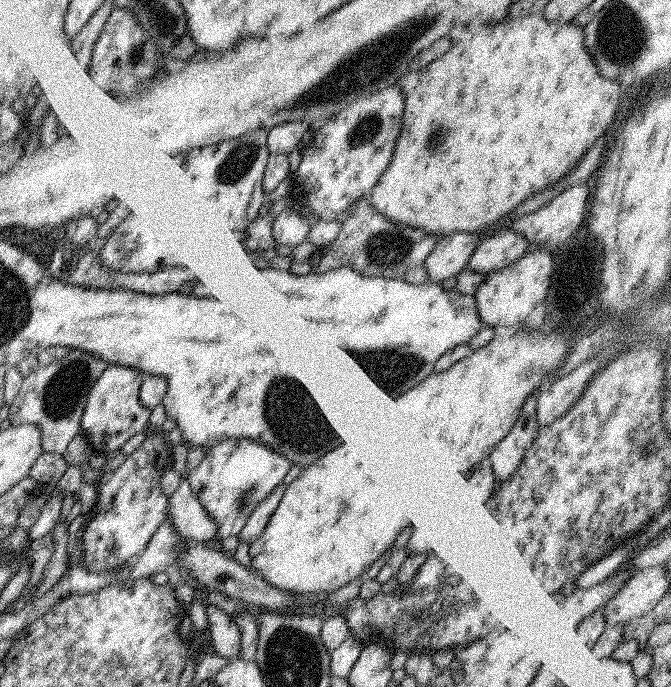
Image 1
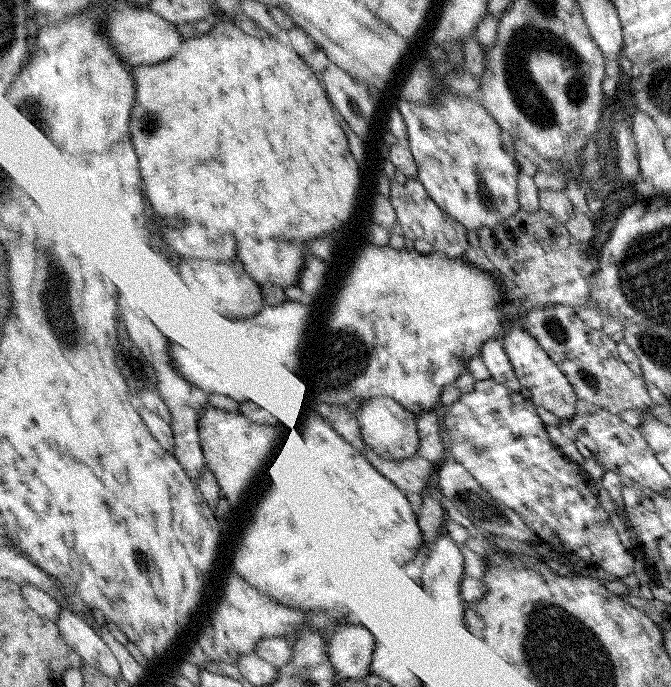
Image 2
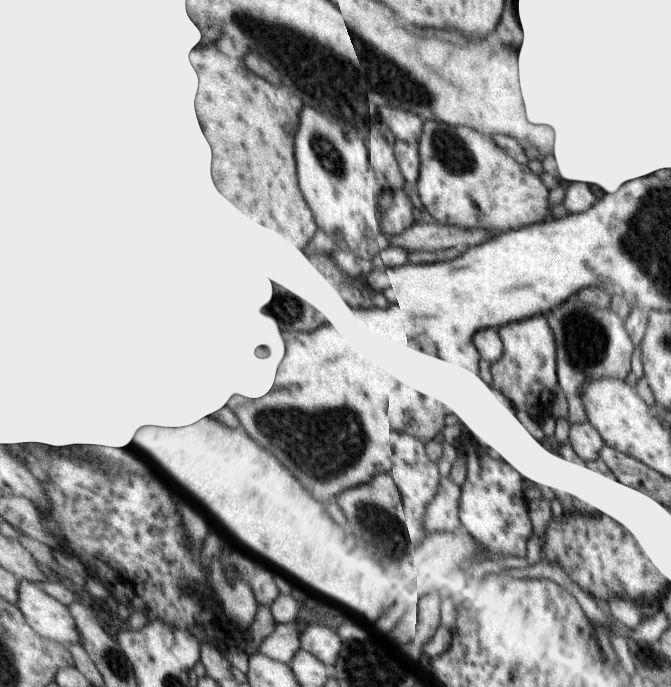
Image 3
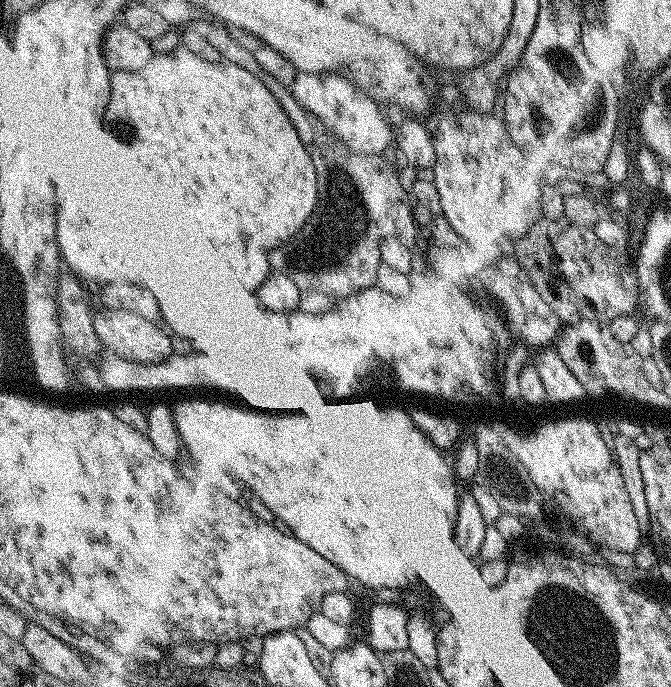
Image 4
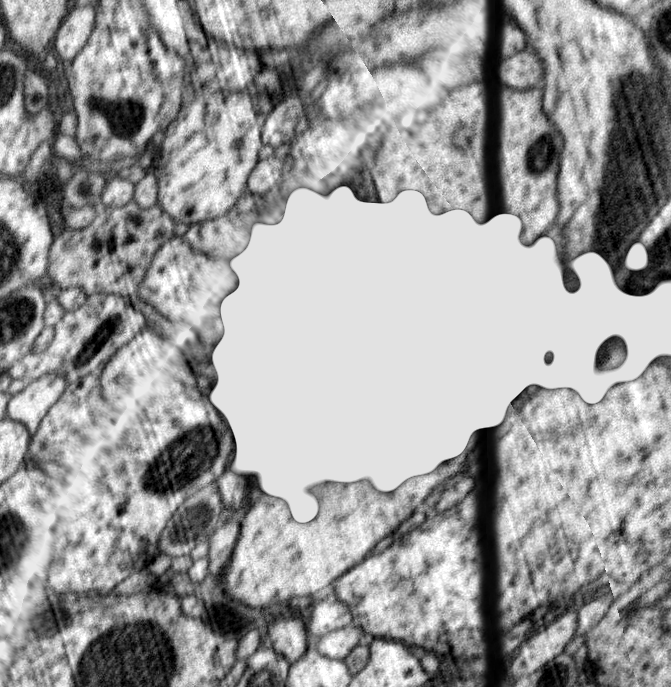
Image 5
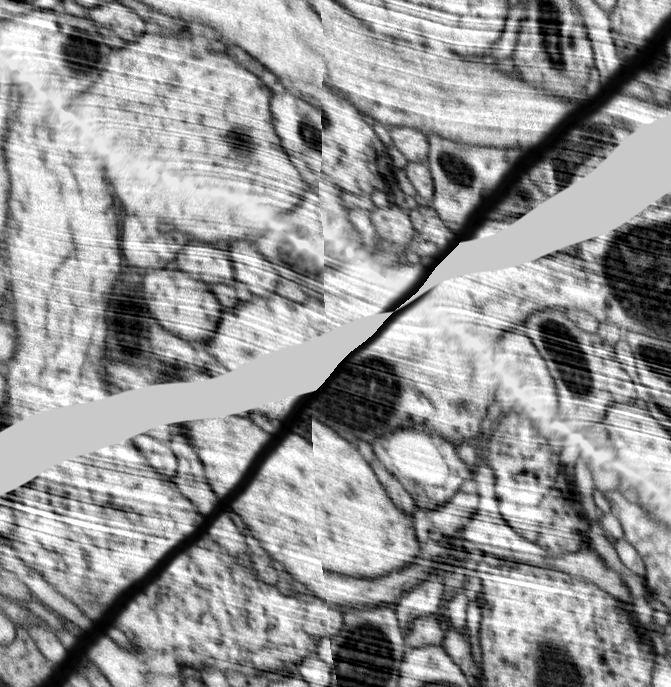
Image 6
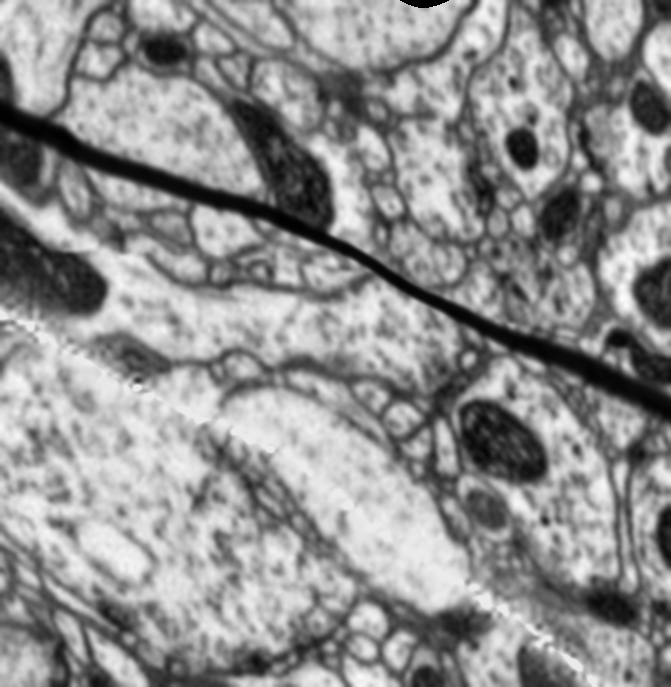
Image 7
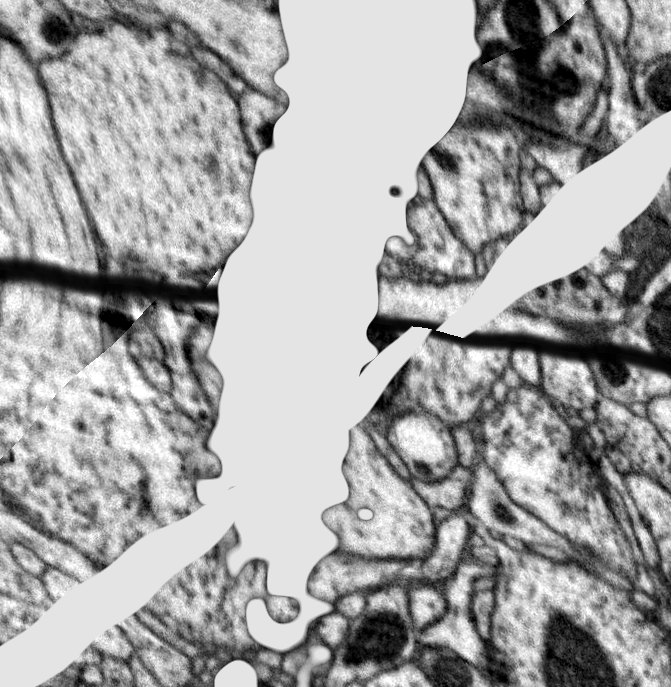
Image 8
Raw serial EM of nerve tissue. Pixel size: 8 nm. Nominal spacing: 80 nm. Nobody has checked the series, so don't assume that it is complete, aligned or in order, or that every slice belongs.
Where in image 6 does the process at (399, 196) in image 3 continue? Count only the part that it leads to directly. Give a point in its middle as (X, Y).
(394, 225)

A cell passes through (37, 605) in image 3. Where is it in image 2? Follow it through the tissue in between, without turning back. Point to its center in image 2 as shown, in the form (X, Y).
(84, 640)

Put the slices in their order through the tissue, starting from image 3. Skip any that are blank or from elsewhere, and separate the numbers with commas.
3, 1, 6, 8, 2, 4, 5, 7

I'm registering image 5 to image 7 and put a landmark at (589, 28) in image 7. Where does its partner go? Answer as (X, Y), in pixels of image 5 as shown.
(60, 10)

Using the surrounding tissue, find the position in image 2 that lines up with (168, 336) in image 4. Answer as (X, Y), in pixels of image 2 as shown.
(254, 282)

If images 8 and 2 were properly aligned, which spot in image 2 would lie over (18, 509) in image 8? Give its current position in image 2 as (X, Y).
(21, 543)

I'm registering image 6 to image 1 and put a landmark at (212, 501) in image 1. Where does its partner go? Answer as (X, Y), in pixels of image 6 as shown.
(453, 494)

